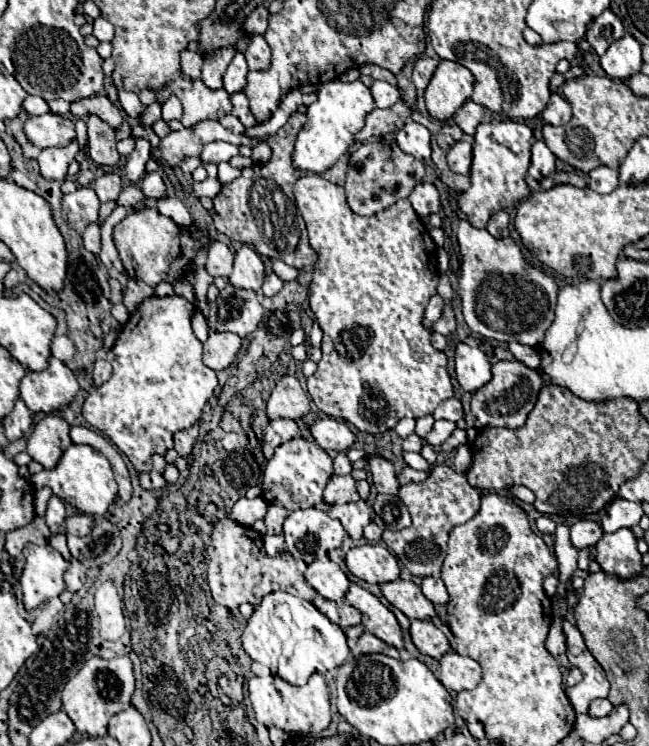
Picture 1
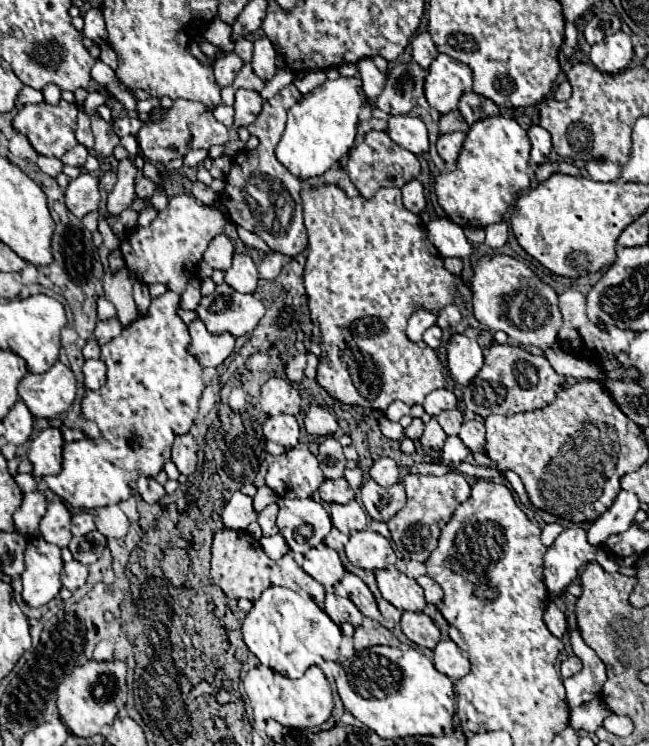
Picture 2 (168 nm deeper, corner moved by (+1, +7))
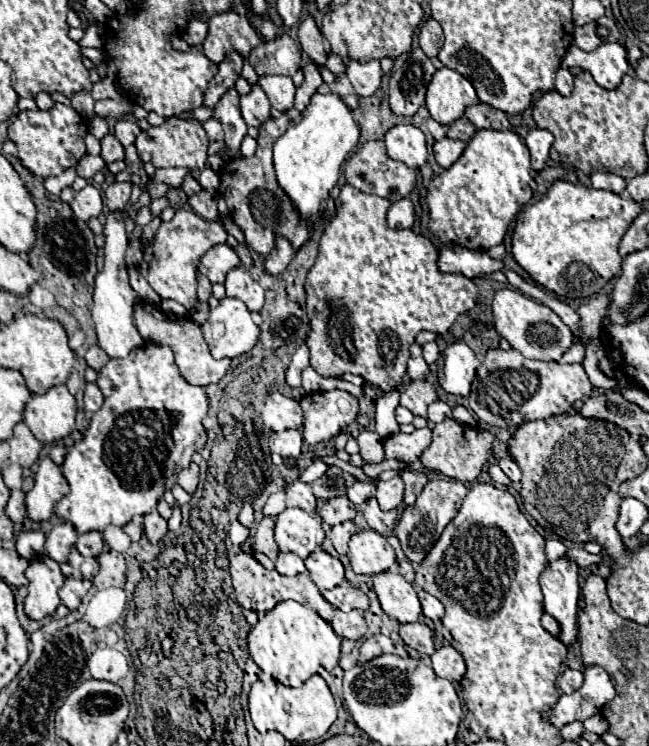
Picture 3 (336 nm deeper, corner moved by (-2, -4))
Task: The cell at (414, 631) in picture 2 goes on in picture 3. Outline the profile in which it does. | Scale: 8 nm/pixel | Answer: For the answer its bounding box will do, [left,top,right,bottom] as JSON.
[399,622,435,654]

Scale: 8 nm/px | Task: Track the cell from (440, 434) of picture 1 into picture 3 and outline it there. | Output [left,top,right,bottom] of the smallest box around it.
[383,428,431,464]

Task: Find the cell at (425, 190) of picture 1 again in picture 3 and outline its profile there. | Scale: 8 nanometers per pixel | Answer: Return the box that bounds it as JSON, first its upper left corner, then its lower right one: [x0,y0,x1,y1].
[387,198,415,228]

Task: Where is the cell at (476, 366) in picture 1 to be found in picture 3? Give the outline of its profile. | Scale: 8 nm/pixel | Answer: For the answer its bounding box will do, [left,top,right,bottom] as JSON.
[437,342,481,400]

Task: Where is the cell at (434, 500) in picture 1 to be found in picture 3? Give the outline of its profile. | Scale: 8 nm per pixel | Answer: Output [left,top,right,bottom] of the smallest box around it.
[395,480,467,562]

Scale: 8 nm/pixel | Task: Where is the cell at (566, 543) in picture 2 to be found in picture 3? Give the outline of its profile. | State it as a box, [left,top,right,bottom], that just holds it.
[541,558,579,646]

